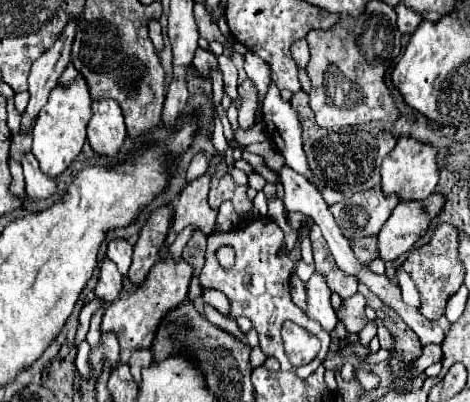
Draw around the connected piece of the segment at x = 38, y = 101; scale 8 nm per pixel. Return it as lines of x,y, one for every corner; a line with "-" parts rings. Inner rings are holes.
70,19
70,23
62,29
62,35
58,35
58,41
32,63
32,69
28,75
30,103
26,113
22,113
22,131
32,129
38,117
38,111
46,105
50,91
58,85
58,77
62,75
62,71
70,61
74,31
76,31
76,21

